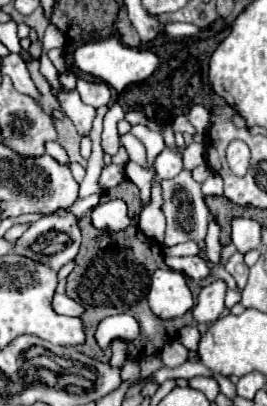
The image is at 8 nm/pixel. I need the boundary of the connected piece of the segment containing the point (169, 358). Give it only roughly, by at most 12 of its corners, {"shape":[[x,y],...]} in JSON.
{"shape":[[174,339],[164,345],[160,357],[166,367],[180,367],[188,349]]}

